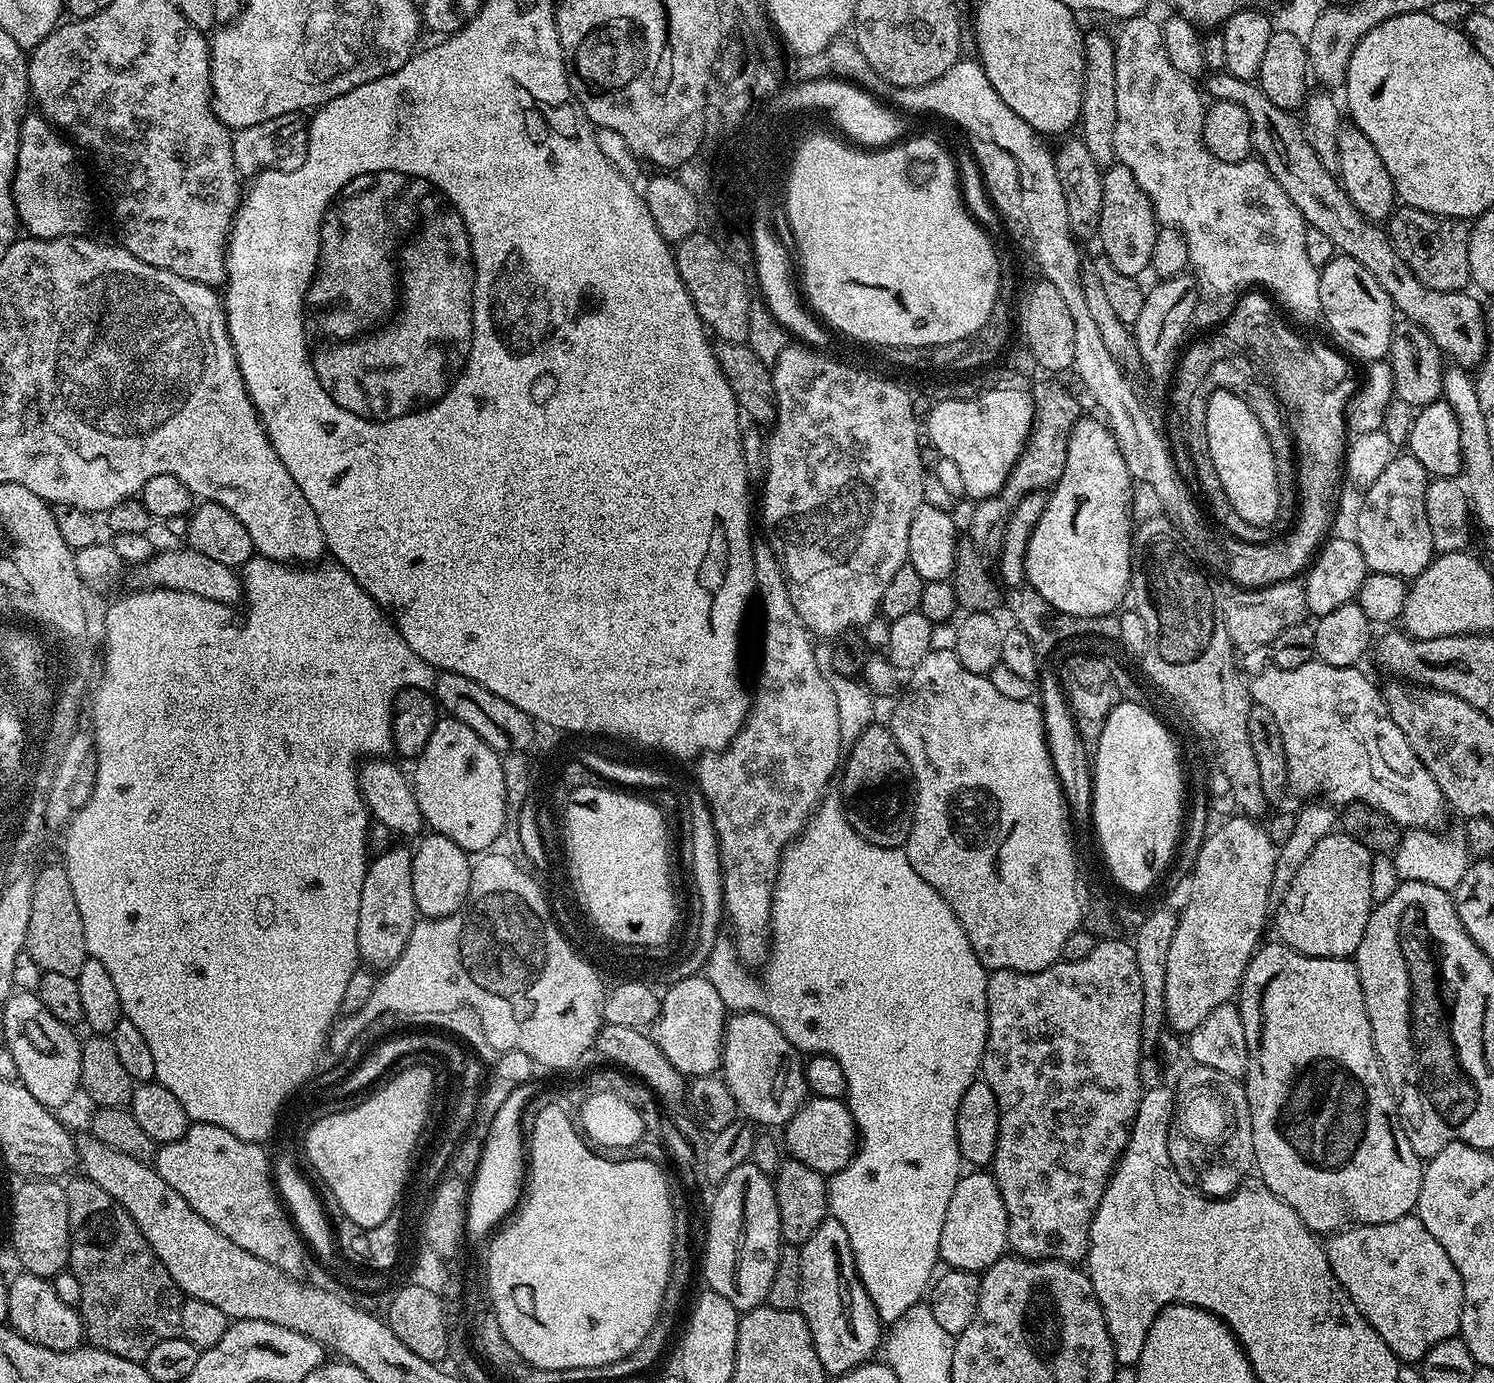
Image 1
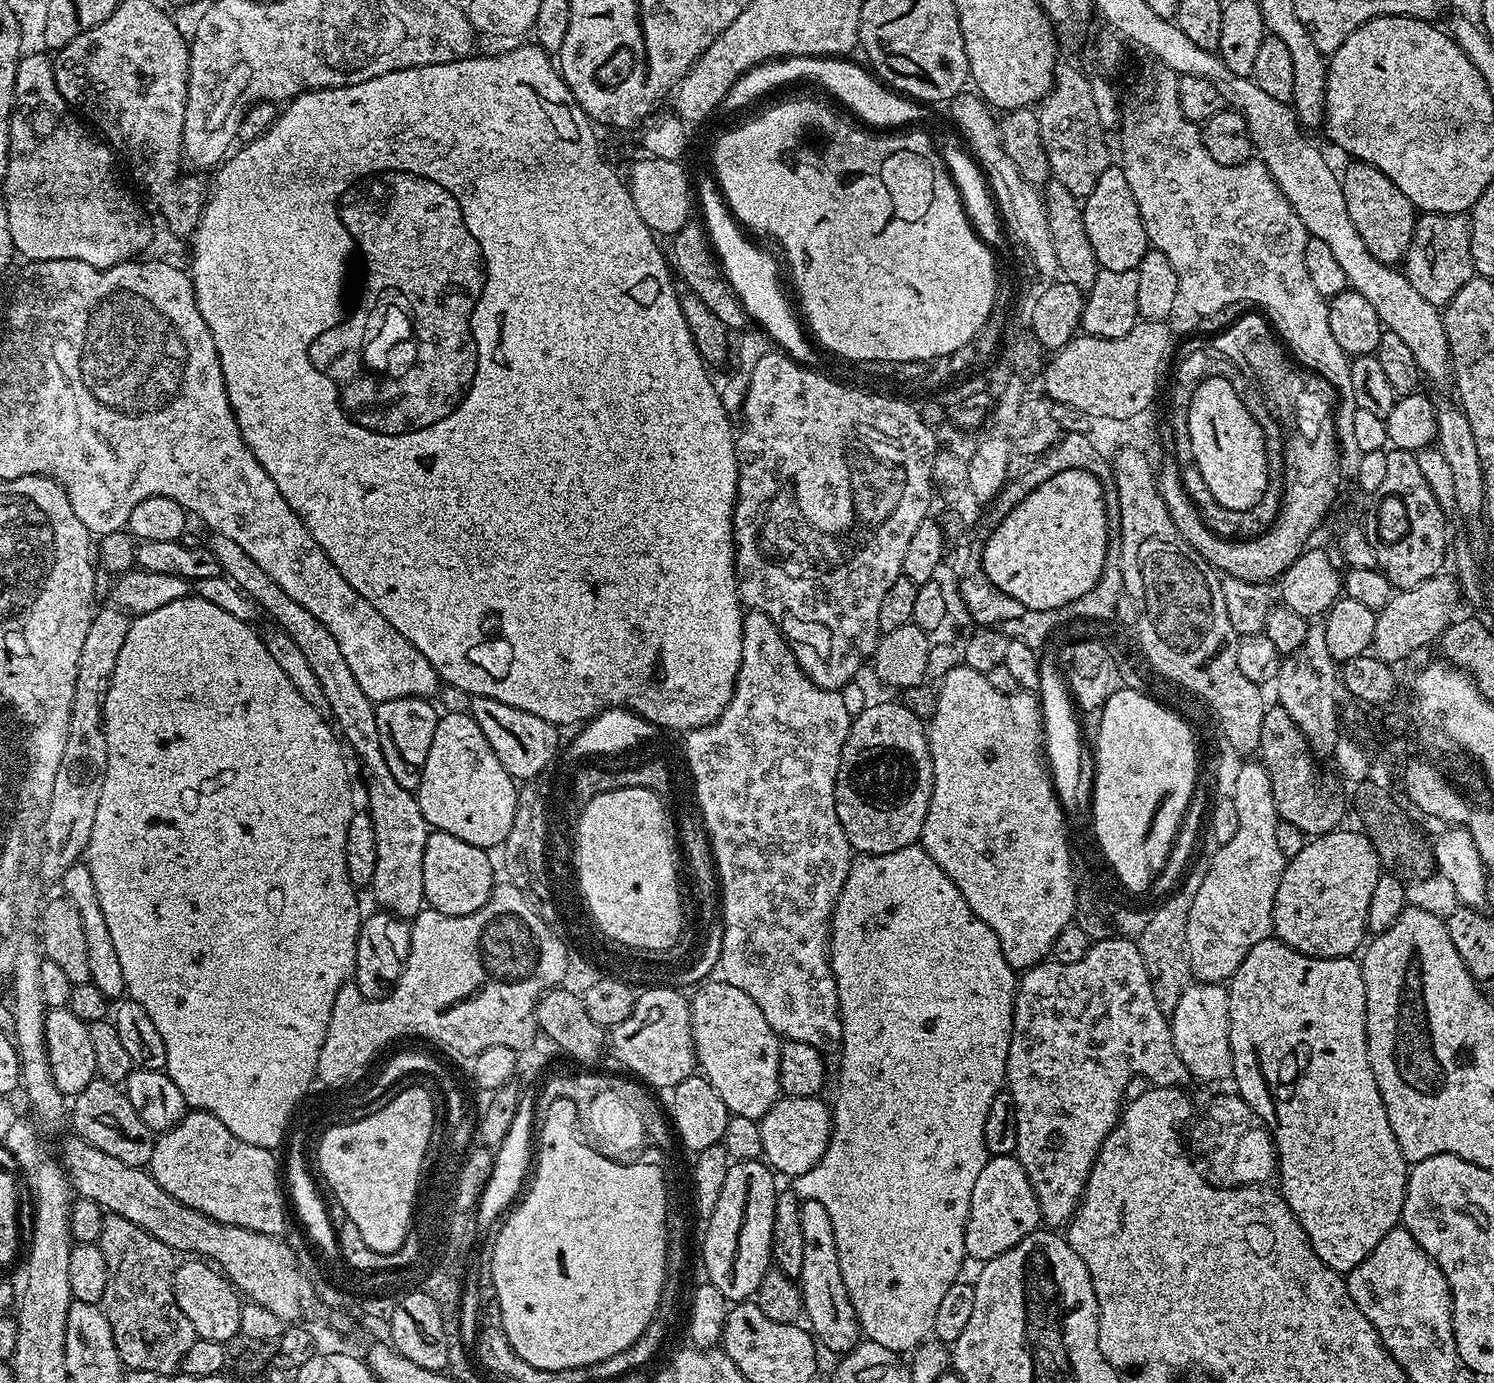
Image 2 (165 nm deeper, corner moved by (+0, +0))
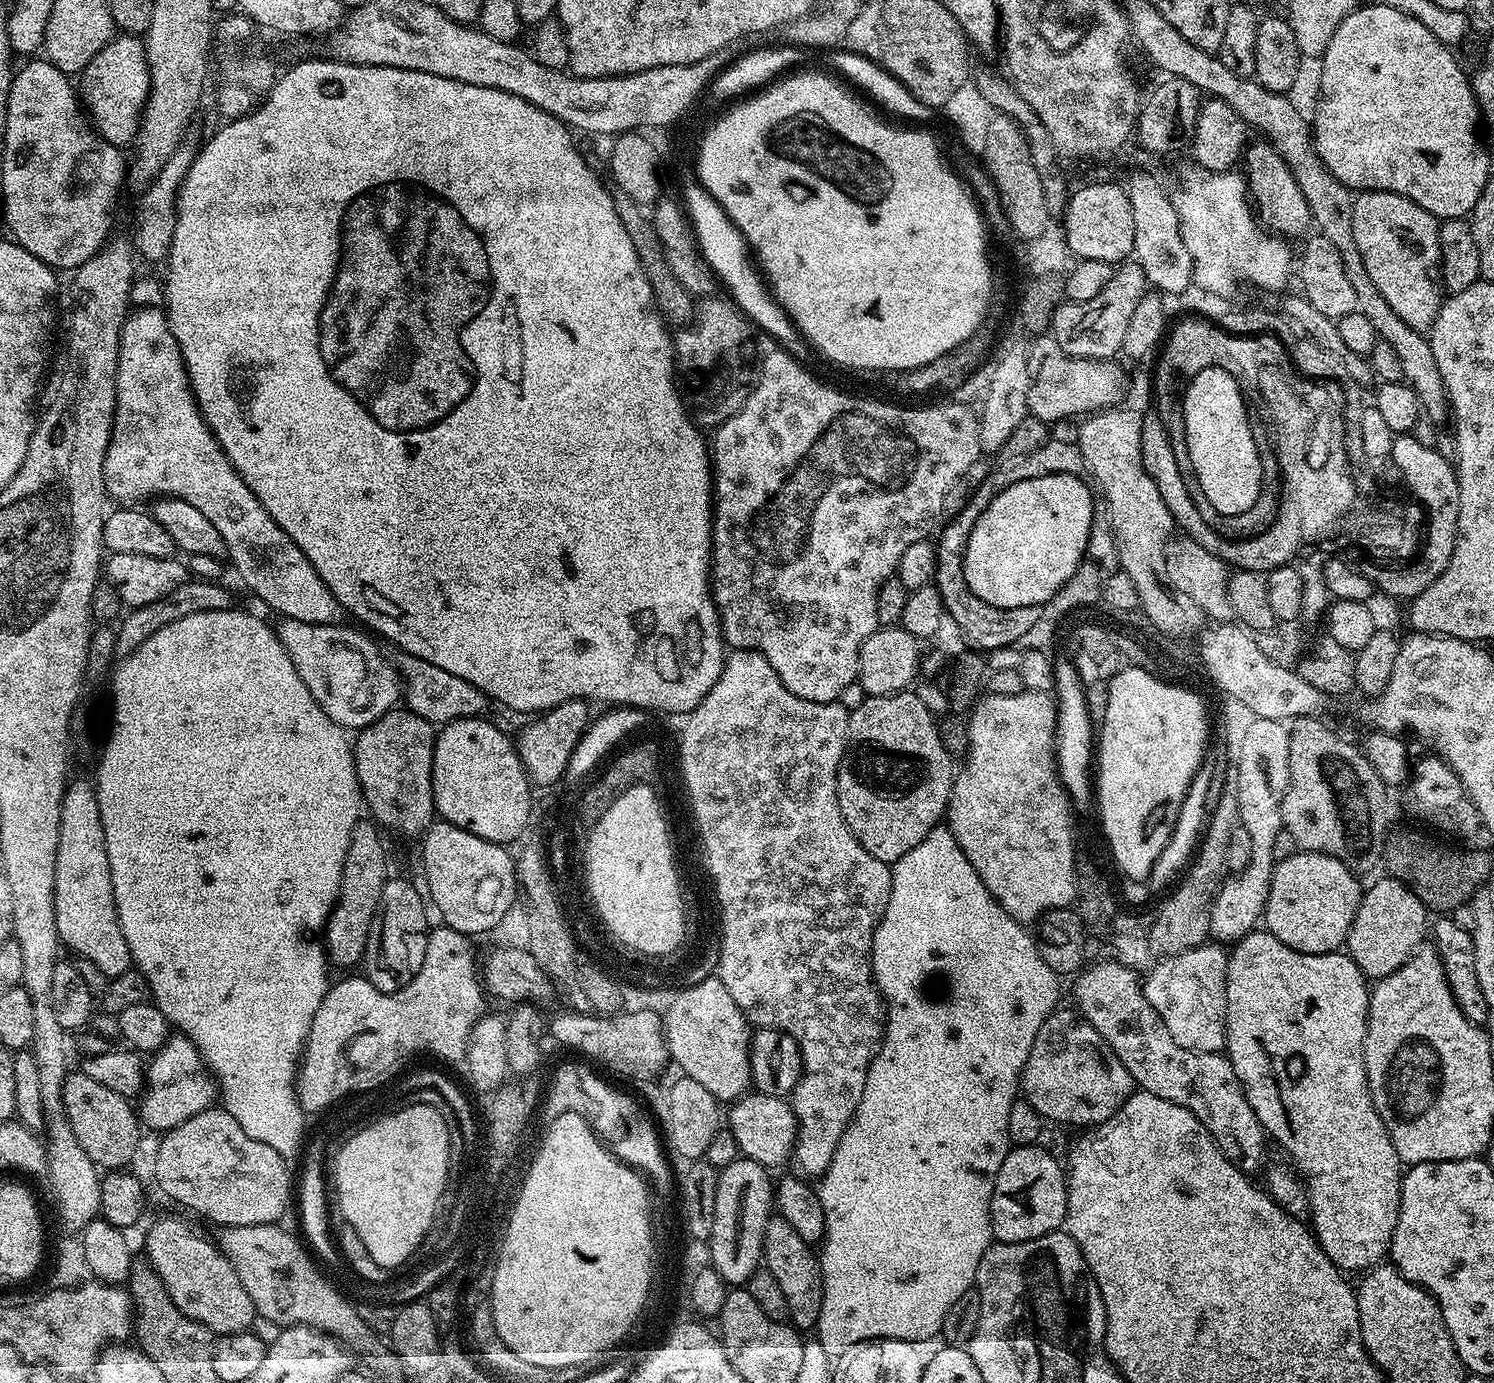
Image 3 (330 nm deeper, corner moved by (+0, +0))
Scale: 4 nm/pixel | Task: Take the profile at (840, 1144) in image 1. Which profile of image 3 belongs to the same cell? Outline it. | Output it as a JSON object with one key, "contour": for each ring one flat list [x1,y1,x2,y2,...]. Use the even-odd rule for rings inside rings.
{"contour":[[753,1091,745,1094,726,1112,726,1128,734,1134,740,1147,740,1156,775,1170,793,1155,796,1146,796,1115,791,1103,782,1096,767,1096]]}

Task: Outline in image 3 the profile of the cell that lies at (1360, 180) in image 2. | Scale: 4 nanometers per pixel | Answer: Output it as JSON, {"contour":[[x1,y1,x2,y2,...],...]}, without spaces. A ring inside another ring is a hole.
{"contour":[[1361,192,1354,199,1354,241,1382,298,1406,325,1431,329,1442,303,1441,221,1393,192]]}

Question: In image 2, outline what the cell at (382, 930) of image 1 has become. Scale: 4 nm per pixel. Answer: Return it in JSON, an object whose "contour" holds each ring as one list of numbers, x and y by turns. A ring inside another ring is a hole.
{"contour":[[212,532,210,538,210,547,218,558,221,573,233,580,265,613,269,612,280,623,277,624,279,631,298,644,318,676,333,710,335,727,343,743,352,747,360,763,364,788,368,791,366,810,374,822,374,842,378,846,378,862,374,862,370,891,383,911,411,921,426,907,422,886,422,854,426,854,426,838,430,829,416,801,415,791,398,786,394,774,390,774,390,766,386,766,386,754,382,754,378,742,376,705,366,698,366,694,362,694,362,686,354,682,354,674,350,674,350,666,346,666,346,658,342,658,342,650,338,650,334,634,330,634,330,630,326,630,326,626,322,626,322,622,318,622,318,618,314,618,314,614,310,614,302,602,294,602,294,598,290,598,290,594,286,594,286,590,282,590,282,586,278,586,278,582,274,582,274,578,270,578,270,574,266,574,266,570,262,570,262,566,258,566,258,562,254,562,254,558,250,558,242,546,238,546,238,542,234,542,234,538,226,538,226,534,221,532]]}

